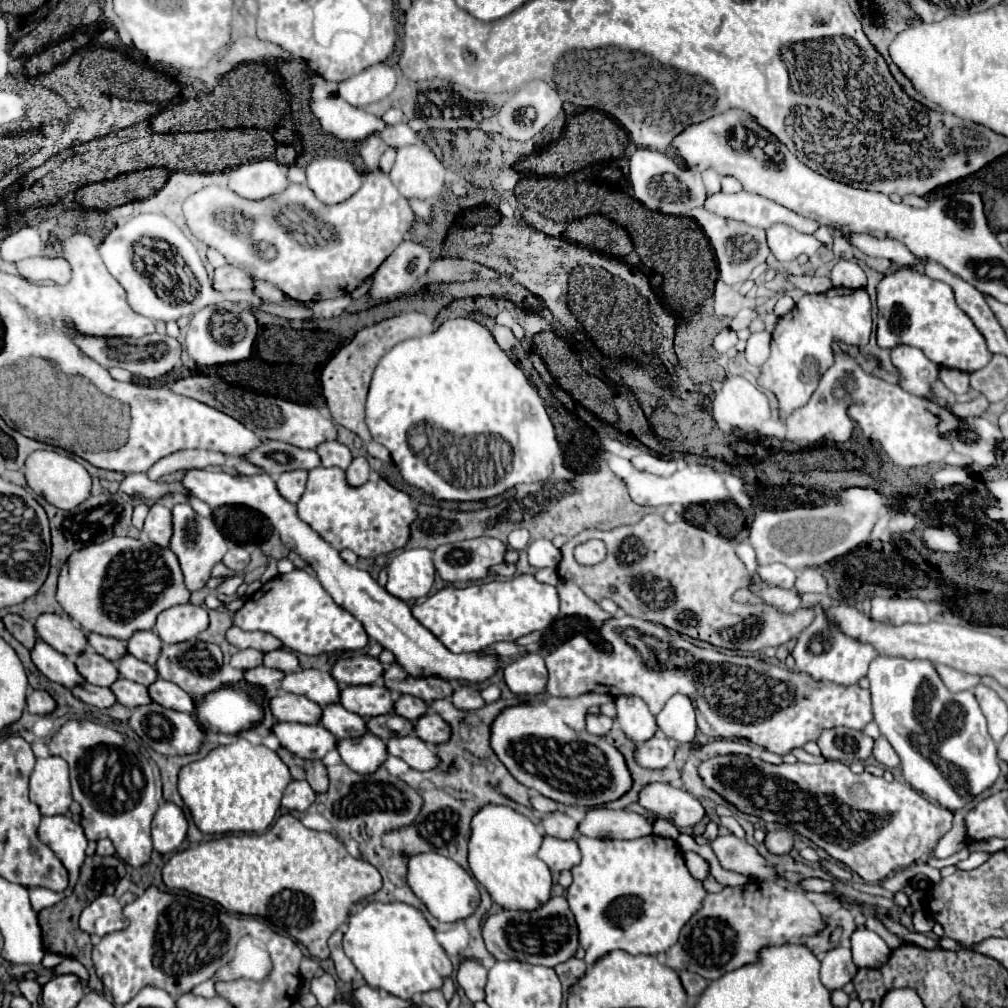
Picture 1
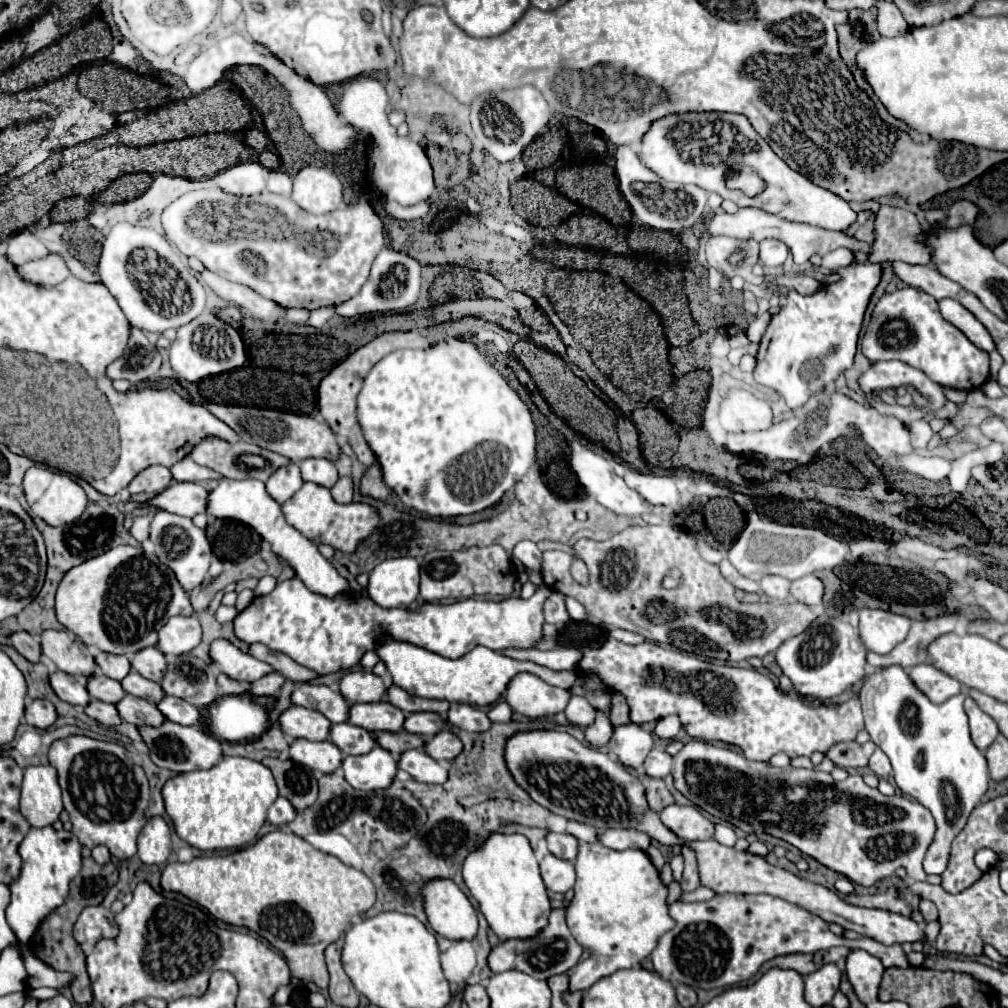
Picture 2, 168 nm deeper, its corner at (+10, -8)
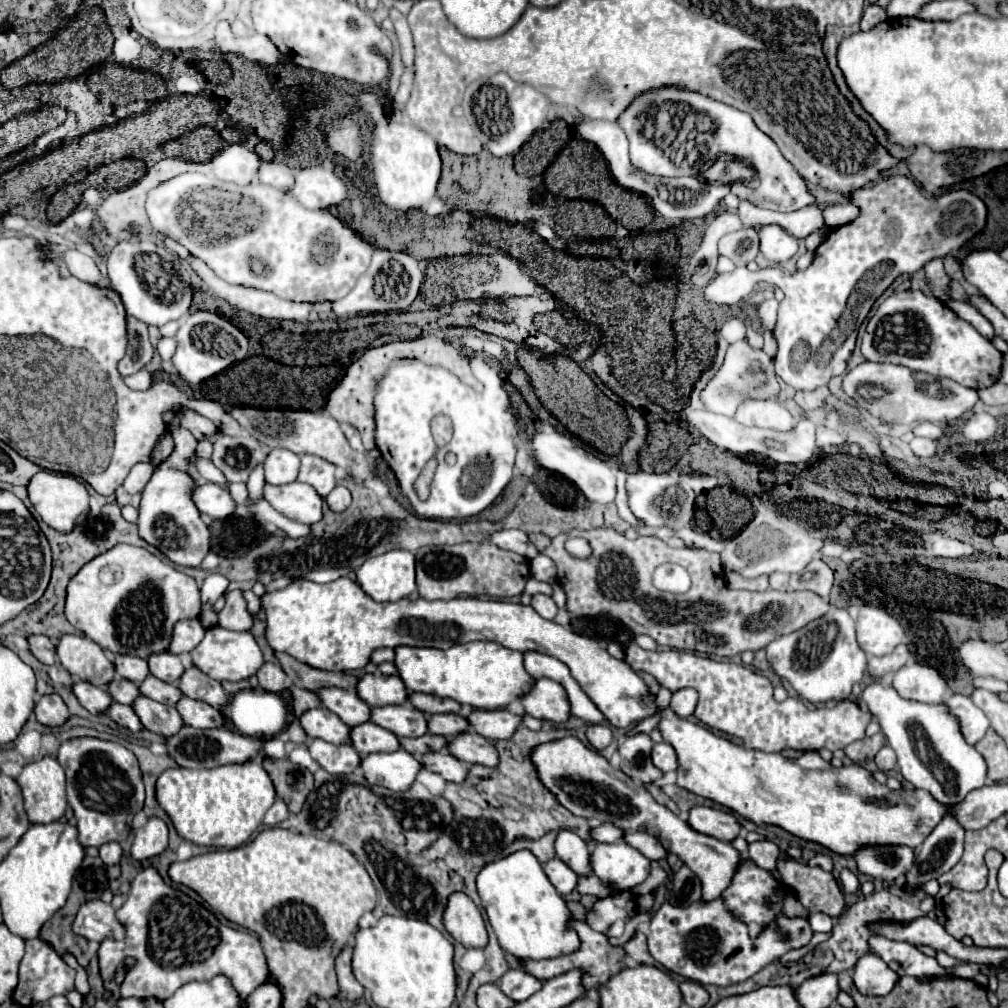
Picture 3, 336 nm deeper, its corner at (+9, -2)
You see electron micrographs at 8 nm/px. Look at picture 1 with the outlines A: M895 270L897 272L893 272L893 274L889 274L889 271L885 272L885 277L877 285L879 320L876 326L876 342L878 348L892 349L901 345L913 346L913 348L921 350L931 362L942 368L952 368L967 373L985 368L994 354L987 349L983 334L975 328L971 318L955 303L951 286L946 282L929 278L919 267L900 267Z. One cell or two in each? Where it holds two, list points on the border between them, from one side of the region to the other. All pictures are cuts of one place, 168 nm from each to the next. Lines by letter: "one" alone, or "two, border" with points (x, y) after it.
A: one

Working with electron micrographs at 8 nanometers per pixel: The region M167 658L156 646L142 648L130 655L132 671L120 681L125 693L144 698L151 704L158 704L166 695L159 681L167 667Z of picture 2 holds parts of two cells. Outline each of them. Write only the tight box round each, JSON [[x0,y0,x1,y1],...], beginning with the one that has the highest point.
[[129,646,167,683],[120,671,166,704]]

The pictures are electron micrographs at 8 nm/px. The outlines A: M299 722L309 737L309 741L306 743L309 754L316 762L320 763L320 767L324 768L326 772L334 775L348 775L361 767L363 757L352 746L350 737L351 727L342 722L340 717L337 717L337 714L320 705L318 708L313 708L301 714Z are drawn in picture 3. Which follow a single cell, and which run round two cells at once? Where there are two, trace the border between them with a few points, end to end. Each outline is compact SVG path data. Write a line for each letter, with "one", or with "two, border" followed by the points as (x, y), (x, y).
A: two, border (309, 739), (318, 737), (336, 744), (350, 743)

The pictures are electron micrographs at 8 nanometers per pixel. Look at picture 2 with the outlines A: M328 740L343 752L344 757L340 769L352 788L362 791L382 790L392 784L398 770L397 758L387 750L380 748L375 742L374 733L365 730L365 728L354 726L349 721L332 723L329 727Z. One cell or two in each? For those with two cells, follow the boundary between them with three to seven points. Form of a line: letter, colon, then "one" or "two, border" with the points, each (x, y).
A: two, border (377, 745), (365, 753), (347, 754), (344, 756)

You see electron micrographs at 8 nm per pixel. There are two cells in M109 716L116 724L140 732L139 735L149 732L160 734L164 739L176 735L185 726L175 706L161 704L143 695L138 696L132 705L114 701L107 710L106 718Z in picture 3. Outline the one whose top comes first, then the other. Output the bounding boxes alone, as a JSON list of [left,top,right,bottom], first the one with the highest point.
[[131,696,185,739],[106,701,145,735]]

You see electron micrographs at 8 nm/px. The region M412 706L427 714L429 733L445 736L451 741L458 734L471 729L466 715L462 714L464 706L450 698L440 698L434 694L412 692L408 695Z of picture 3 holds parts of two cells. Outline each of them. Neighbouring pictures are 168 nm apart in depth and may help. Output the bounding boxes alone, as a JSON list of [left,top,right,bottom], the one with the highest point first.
[[408,692,464,714],[427,713,471,741]]

